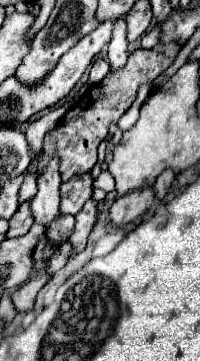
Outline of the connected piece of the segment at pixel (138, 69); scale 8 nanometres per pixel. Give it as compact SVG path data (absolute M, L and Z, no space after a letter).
M157 43L153 49L137 49L137 51L133 51L123 69L111 73L109 77L105 77L101 81L99 97L93 99L91 95L87 95L85 99L75 103L67 111L67 115L63 117L59 127L45 135L45 149L43 149L43 157L39 161L39 171L49 163L49 159L53 155L61 157L62 182L69 181L73 175L81 175L81 173L91 171L93 165L97 163L97 147L107 137L109 125L117 123L119 117L131 107L131 103L135 101L139 85L155 81L175 61L179 49L181 47L177 47L175 43L169 43L169 45Z

